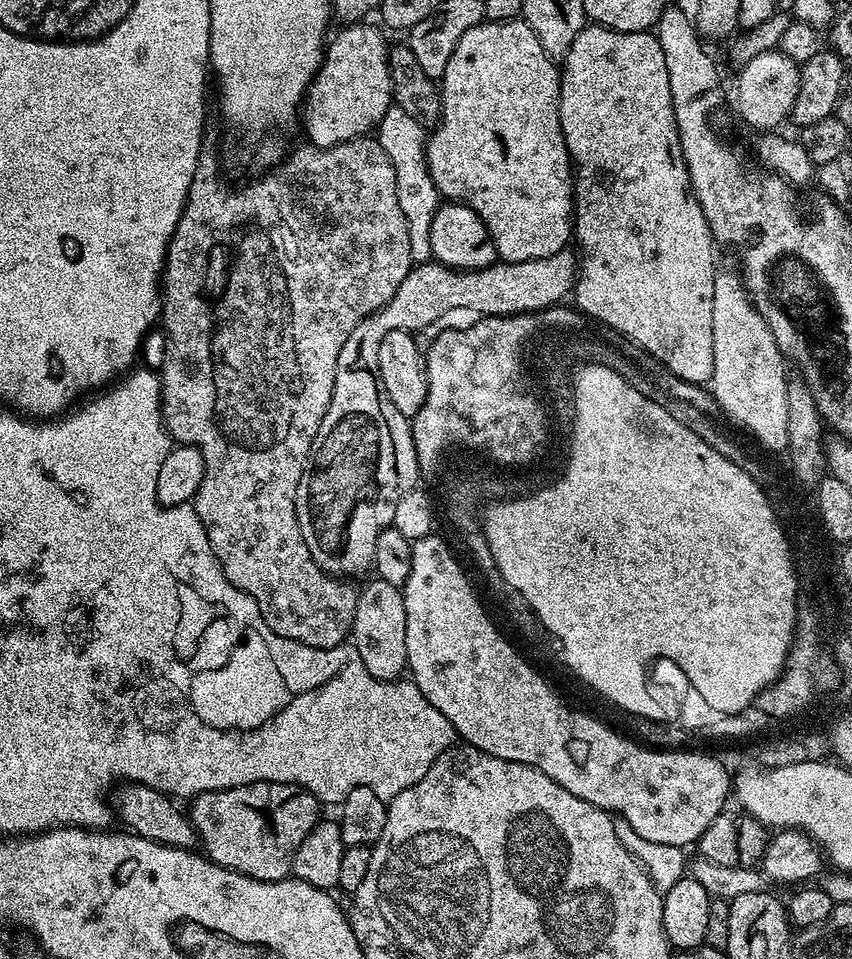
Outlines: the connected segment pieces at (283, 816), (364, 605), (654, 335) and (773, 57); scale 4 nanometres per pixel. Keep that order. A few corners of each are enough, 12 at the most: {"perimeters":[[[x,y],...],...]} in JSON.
{"perimeters":[[[296,784],[191,797],[203,855],[287,880],[322,805]],[[379,578],[359,589],[350,643],[375,680],[405,675],[406,606]],[[651,31],[562,57],[575,307],[707,385],[718,265]],[[778,50],[740,69],[736,112],[757,133],[779,129],[800,68]]]}

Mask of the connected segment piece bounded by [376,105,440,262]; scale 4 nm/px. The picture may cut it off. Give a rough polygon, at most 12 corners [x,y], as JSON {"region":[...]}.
{"region":[[392,105],[376,137],[394,166],[413,261],[429,261],[440,195],[427,131]]}

